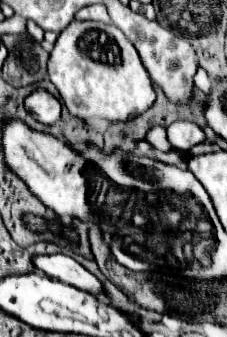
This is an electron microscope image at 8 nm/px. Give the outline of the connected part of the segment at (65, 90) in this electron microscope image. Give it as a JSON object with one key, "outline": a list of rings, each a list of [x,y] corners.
{"outline":[[[72,21],[58,35],[48,59],[48,73],[64,105],[78,119],[100,117],[112,123],[126,121],[144,113],[156,99],[152,81],[134,45],[118,27],[98,21]]]}

